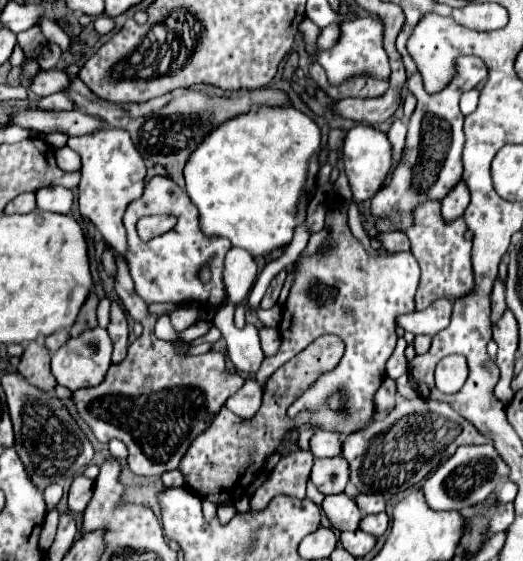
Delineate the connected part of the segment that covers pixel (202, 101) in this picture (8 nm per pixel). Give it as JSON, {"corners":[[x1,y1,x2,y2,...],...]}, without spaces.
{"corners":[[77,76,73,78,75,86,71,86,71,90,65,90,65,94,71,96,75,106,91,116,103,118,111,128,127,130,141,156,153,164,163,166,173,178,173,182,179,184,181,188,183,188,183,166,215,126,221,126,223,122,249,112,251,106,281,108,289,104,289,96,283,90,275,90,271,86,255,90,221,90,209,84,195,84,183,90,169,92,167,96,169,102,161,104,159,112,159,98,141,104,113,104,103,98,97,98]]}

